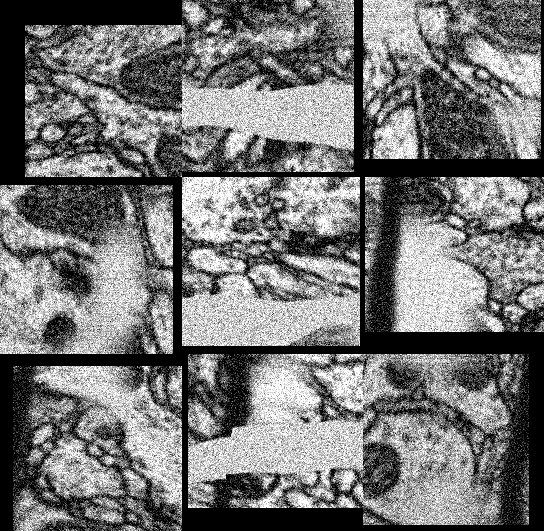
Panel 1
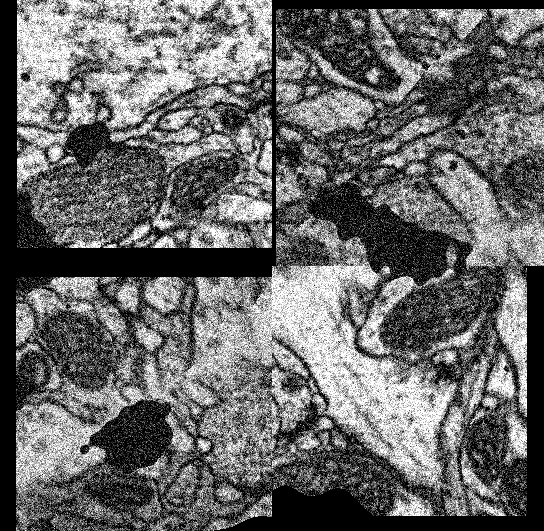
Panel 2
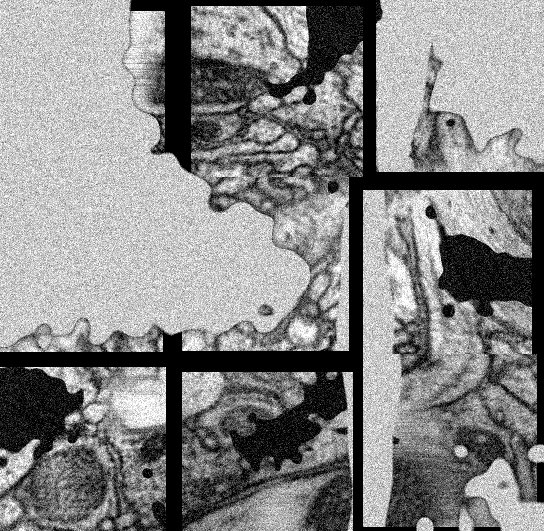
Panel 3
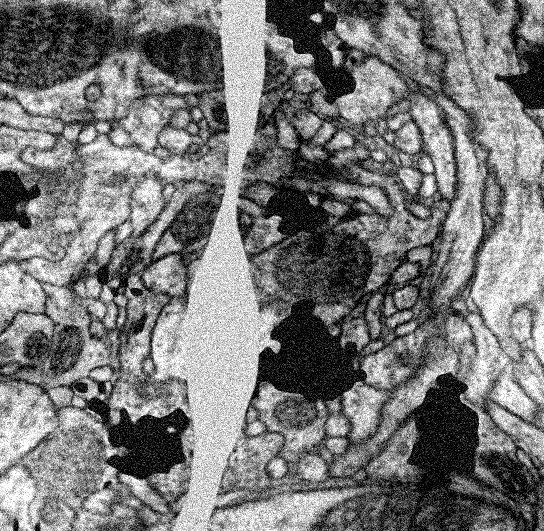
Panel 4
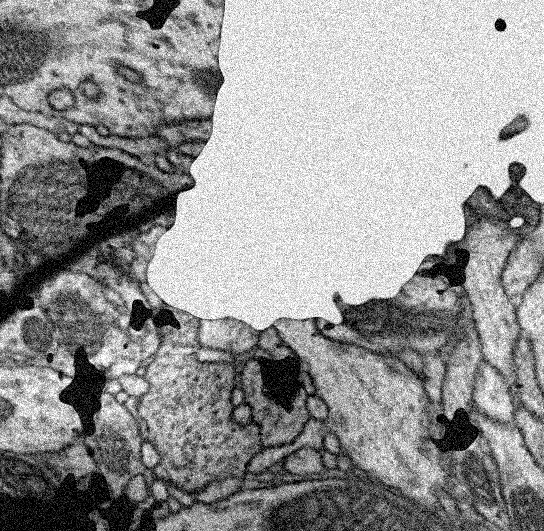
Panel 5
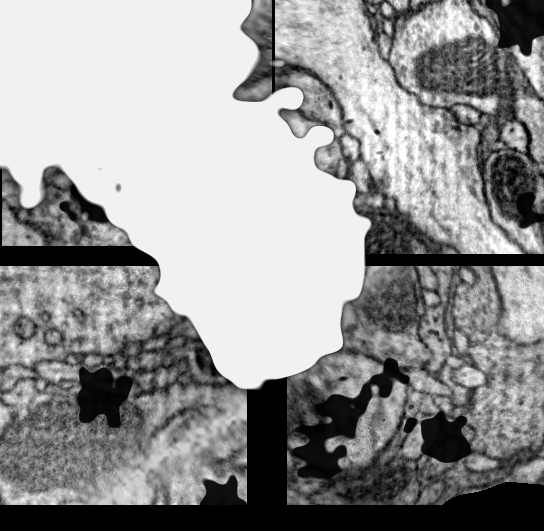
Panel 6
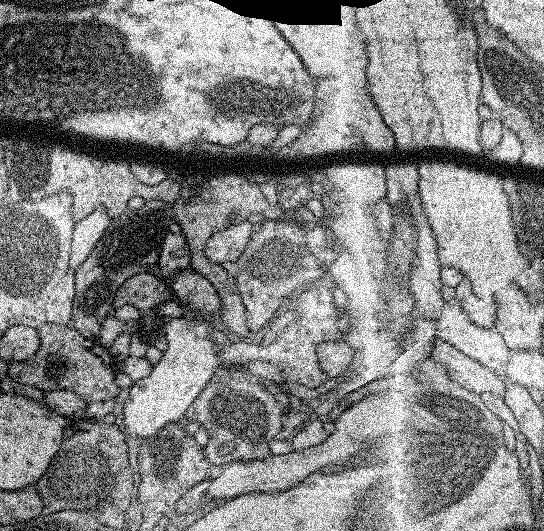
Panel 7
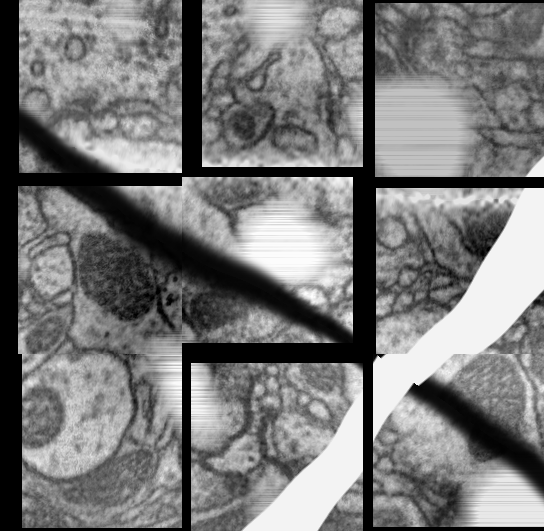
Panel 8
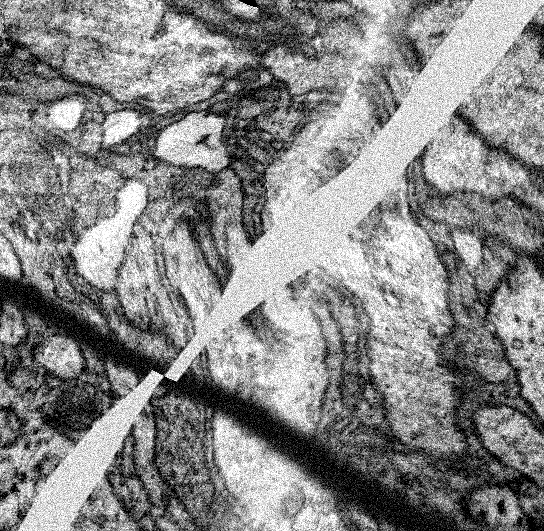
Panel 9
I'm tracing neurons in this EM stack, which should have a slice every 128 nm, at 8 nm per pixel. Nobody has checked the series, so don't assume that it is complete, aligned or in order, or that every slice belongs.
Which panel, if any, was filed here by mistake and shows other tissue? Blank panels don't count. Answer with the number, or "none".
9

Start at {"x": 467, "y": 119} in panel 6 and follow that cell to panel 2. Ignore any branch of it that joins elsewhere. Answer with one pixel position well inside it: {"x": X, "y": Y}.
{"x": 448, "y": 358}

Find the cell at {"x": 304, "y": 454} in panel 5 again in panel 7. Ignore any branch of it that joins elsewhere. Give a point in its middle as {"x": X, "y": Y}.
{"x": 314, "y": 435}

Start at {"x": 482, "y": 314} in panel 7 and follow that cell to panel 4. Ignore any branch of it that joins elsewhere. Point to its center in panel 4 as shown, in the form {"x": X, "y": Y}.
{"x": 521, "y": 321}

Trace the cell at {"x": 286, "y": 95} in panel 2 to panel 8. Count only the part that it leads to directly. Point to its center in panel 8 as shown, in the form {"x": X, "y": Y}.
{"x": 338, "y": 20}

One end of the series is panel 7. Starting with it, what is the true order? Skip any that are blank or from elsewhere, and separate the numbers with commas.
7, 3, 4, 5, 2, 6, 1, 8

